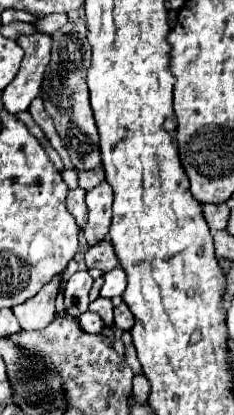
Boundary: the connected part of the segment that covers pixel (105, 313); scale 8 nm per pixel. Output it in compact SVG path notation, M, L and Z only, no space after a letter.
M97 297L95 301L91 301L91 303L89 303L89 311L99 313L107 327L111 327L111 325L113 325L113 305L111 305L111 301L109 301L109 299L105 299L105 297Z

